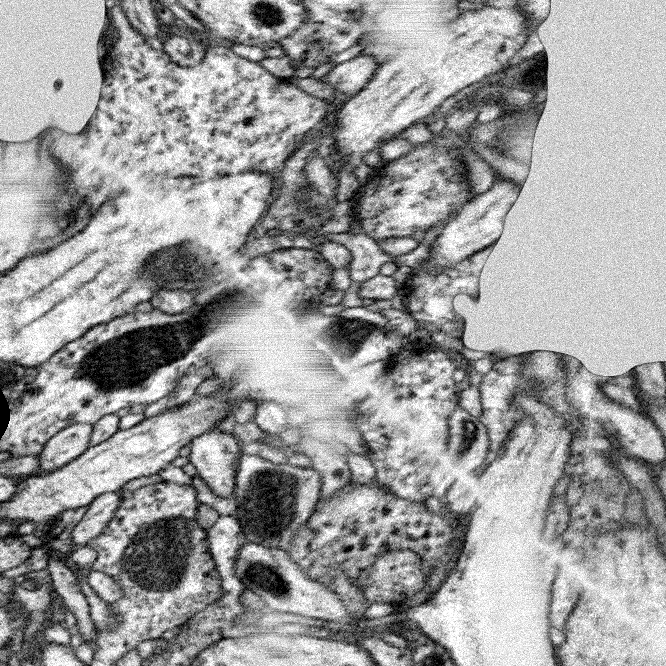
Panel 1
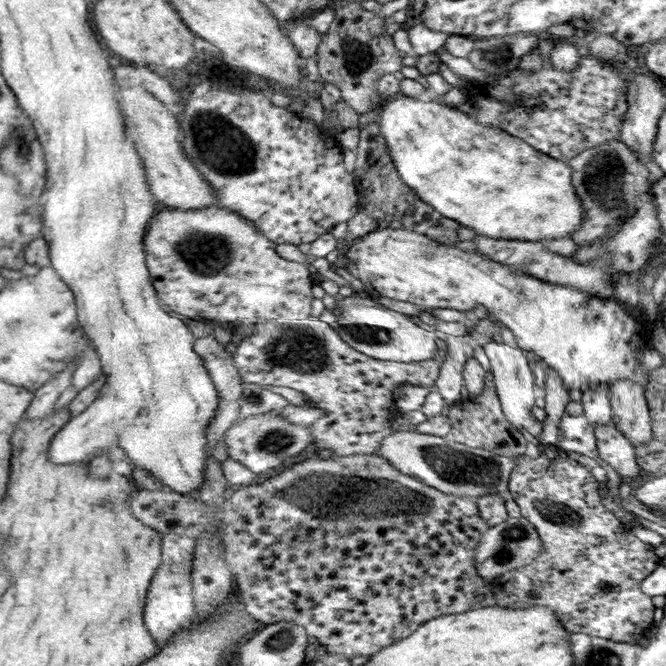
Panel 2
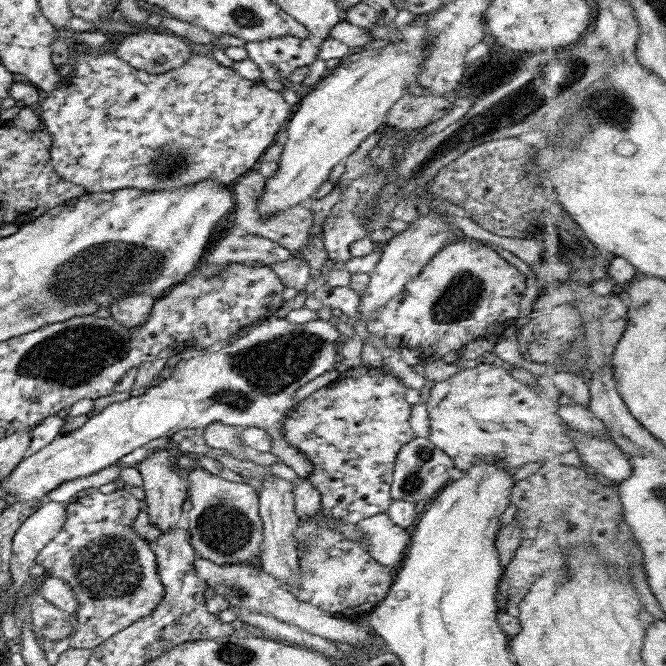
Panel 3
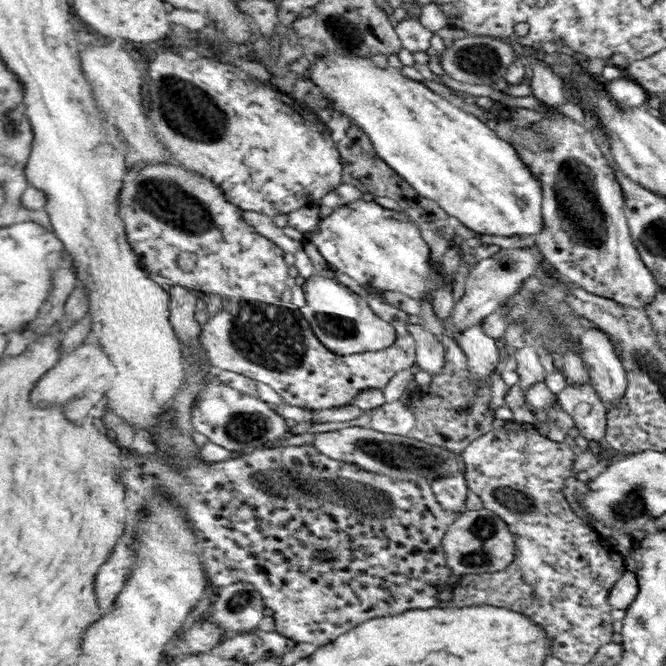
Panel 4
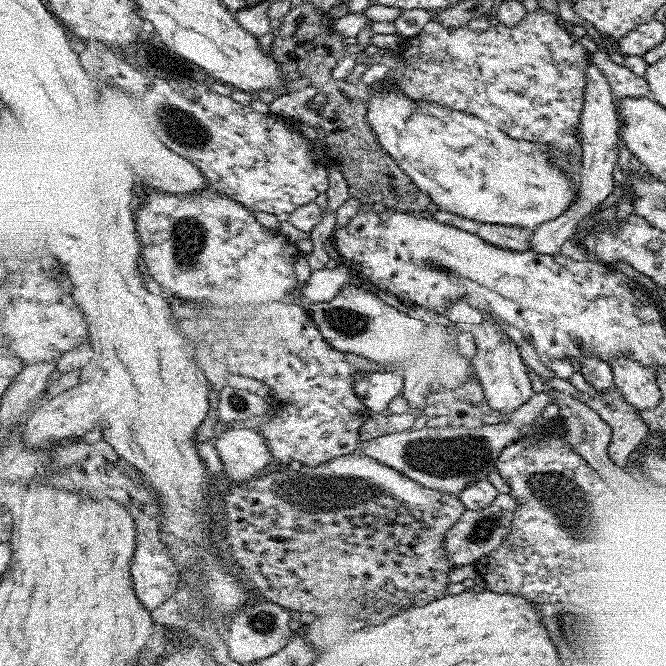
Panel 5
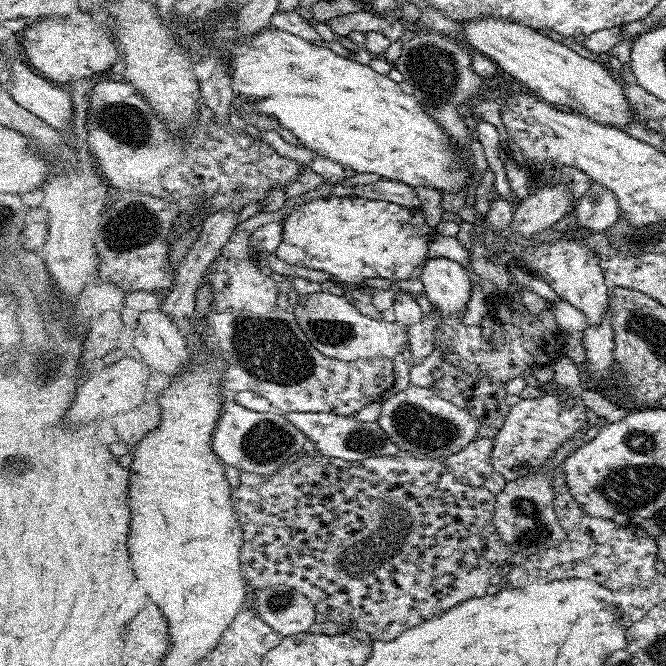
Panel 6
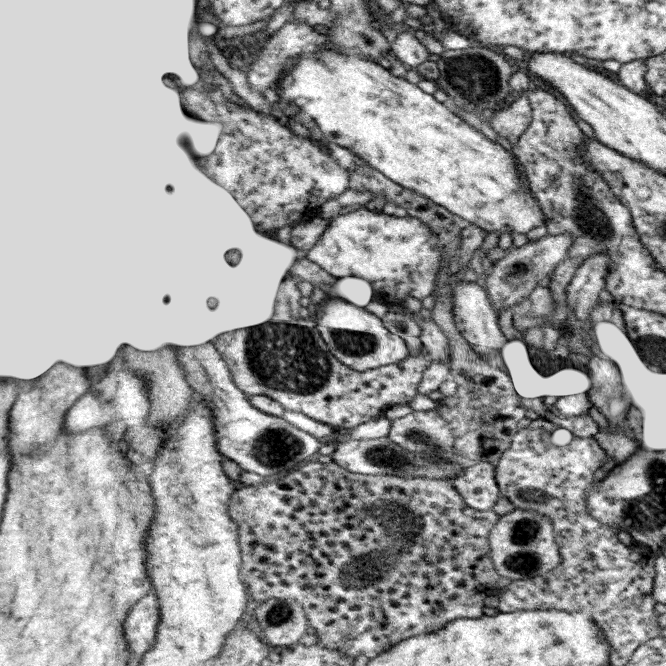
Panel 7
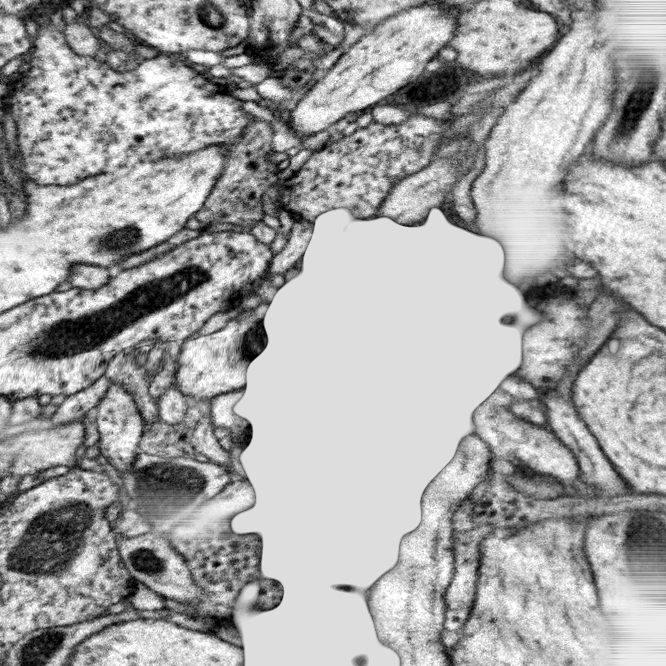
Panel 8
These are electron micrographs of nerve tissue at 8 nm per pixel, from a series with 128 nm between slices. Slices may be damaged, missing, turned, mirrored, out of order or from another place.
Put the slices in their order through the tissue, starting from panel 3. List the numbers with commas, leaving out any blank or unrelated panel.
3, 1, 8, 5, 2, 4, 7, 6

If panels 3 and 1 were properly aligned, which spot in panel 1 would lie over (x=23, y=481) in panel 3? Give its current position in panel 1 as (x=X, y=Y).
(x=78, y=479)

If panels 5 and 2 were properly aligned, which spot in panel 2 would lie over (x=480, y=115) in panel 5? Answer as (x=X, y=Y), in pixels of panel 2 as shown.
(x=519, y=143)

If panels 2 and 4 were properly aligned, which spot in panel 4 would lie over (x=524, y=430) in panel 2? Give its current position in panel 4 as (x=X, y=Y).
(x=490, y=418)

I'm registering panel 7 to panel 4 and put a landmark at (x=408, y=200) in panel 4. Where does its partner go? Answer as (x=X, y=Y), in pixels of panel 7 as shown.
(x=417, y=213)

